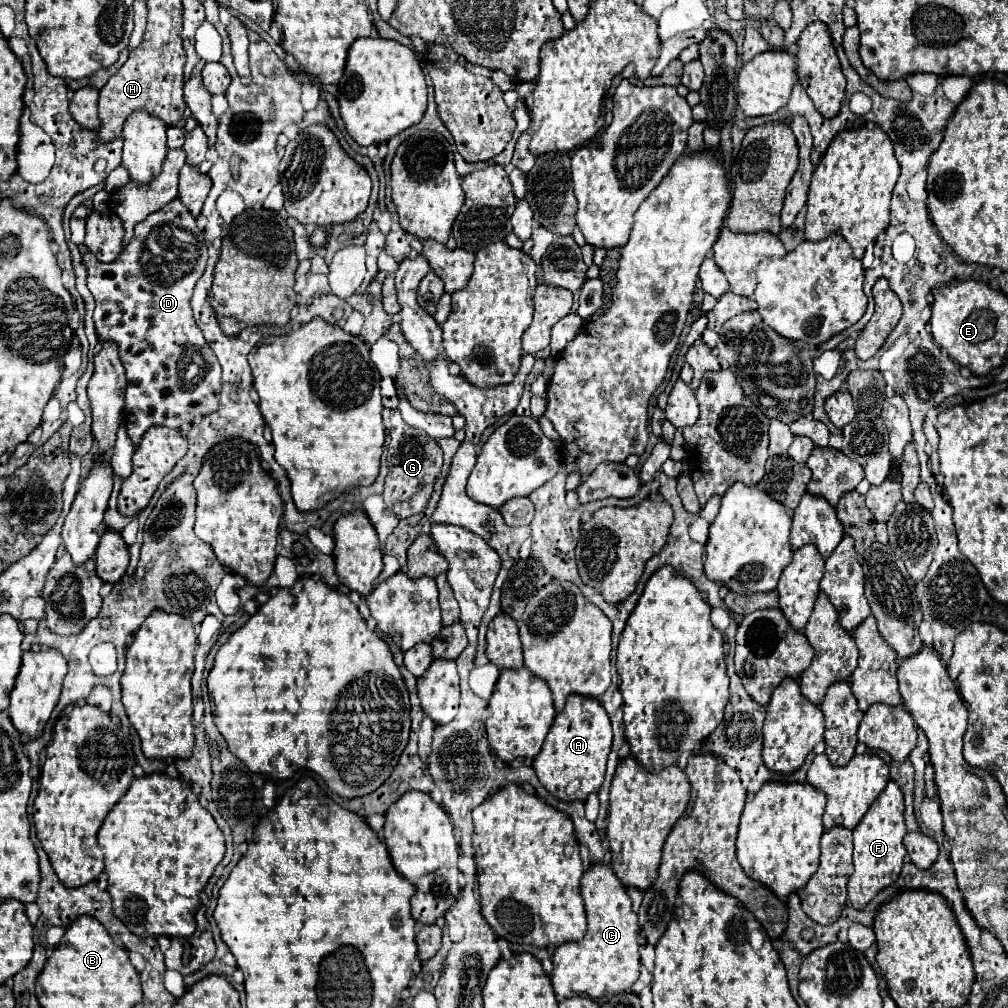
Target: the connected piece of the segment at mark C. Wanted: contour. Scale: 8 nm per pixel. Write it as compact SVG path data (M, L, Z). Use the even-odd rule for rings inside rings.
M592 864L580 882L580 894L584 898L588 932L578 942L564 942L556 948L552 962L554 970L550 974L554 992L560 998L568 996L588 996L592 1000L602 1000L612 994L626 992L640 974L640 954L638 954L638 916L632 912L632 902L626 888L616 878L614 870L606 864Z

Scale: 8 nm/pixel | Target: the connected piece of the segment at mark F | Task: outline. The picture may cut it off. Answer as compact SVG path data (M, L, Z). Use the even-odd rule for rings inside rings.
M890 780L854 828L854 874L848 880L848 904L864 908L882 888L890 886L898 878L906 858L906 848L902 844L904 834L904 796L898 784Z

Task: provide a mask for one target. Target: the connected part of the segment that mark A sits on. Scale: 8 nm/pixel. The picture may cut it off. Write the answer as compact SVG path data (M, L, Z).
M570 694L562 712L544 740L540 754L534 758L534 770L540 784L560 800L586 800L590 792L598 792L606 772L606 760L612 746L610 718L598 698Z

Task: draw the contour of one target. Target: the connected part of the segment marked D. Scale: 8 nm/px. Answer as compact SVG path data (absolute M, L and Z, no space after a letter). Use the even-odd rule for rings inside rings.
M174 198L168 202L162 210L146 216L146 220L138 222L134 228L134 236L130 244L126 246L124 254L118 256L116 262L98 262L94 254L84 256L84 264L88 268L88 288L96 300L94 310L94 322L96 322L96 334L98 338L114 340L120 348L120 360L126 368L126 402L124 402L124 420L128 424L128 436L134 444L140 442L146 428L154 424L162 424L168 428L182 428L184 424L190 424L198 420L204 414L210 414L218 410L220 400L220 364L206 344L202 330L194 322L192 308L190 308L190 296L194 290L196 280L202 276L206 268L208 252L204 234L200 234L196 226L196 218L186 212L186 206L182 200ZM188 346L196 346L202 350L202 370L198 370L198 376L202 378L184 378L186 368L182 366L182 356L188 350Z

